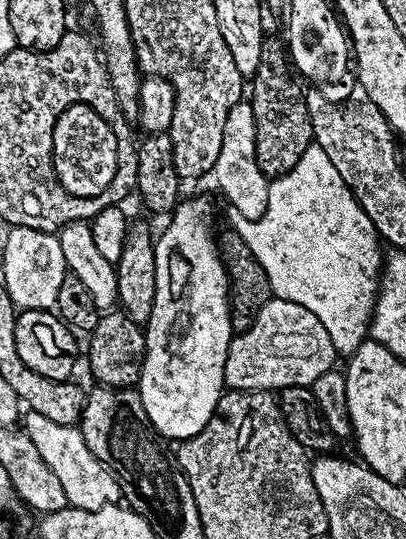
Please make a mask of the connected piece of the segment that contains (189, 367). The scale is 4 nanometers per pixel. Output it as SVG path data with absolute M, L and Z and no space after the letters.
M202 195L195 199L183 198L168 222L170 224L163 229L162 236L159 234L154 240L156 305L152 305L152 317L144 325L146 360L136 390L159 435L167 441L181 441L200 433L216 409L224 390L224 365L235 330L230 324L230 277L226 274L216 231L214 235L213 201Z

